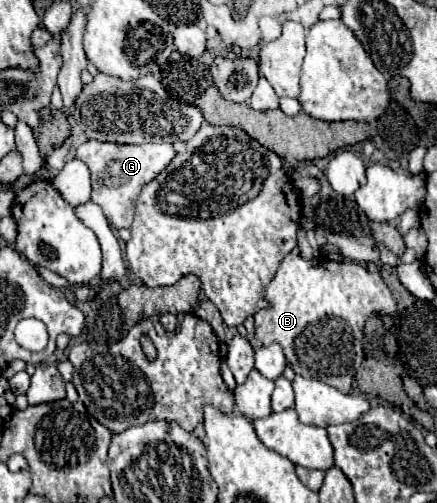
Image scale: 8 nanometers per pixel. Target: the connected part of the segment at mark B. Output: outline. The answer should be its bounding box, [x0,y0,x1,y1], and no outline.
[254,250,396,394]

